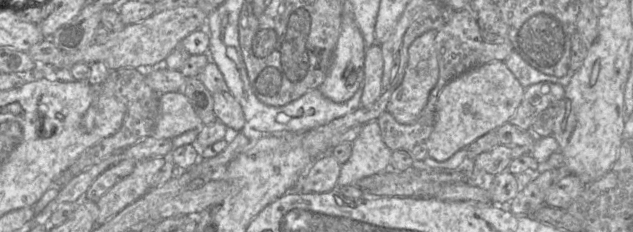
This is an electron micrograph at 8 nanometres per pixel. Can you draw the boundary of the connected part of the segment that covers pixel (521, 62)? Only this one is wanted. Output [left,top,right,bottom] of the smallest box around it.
[503,50,573,88]

